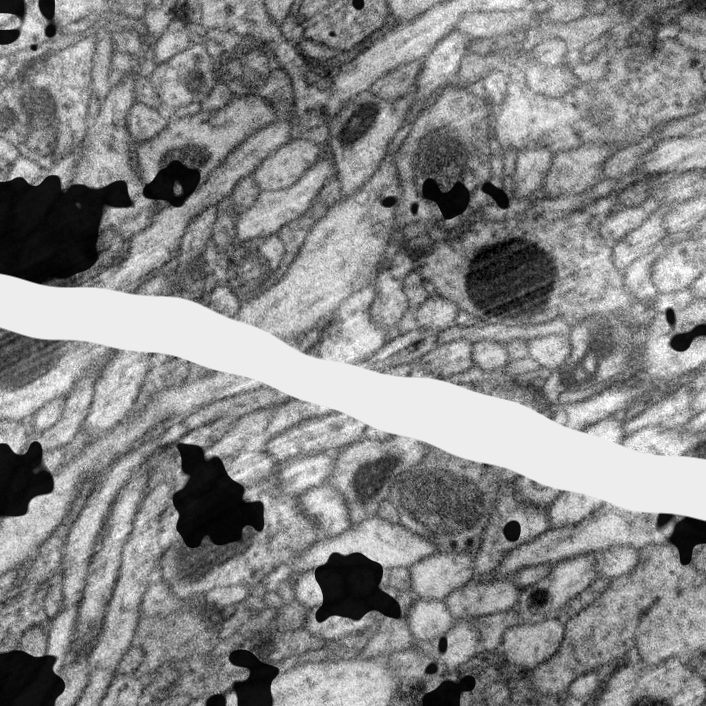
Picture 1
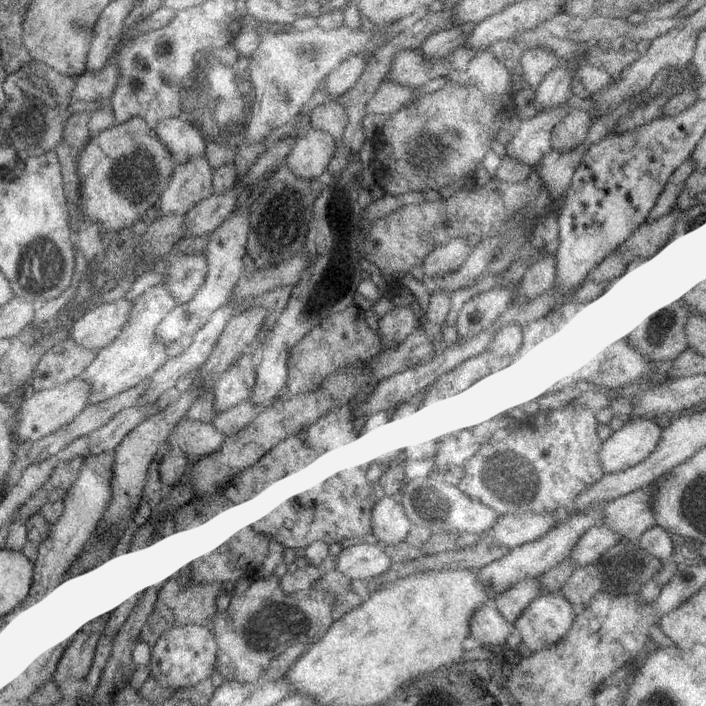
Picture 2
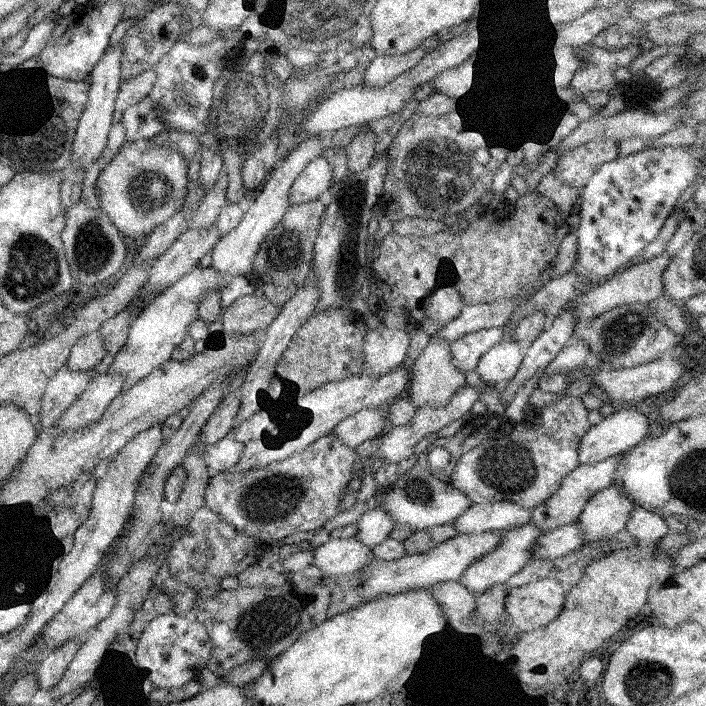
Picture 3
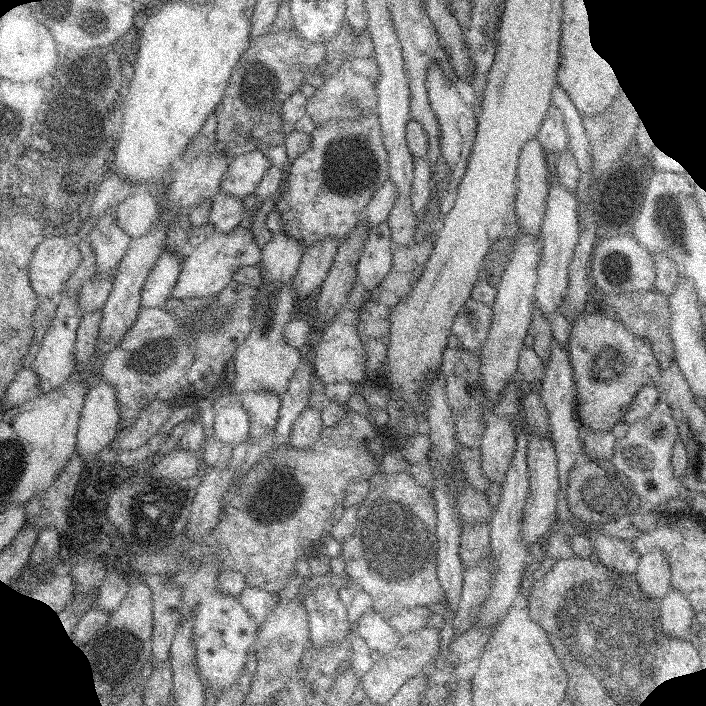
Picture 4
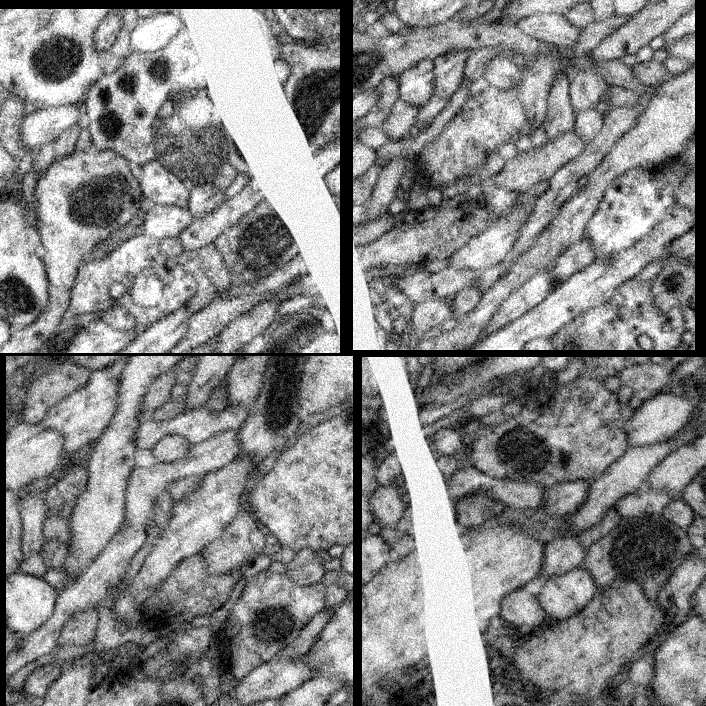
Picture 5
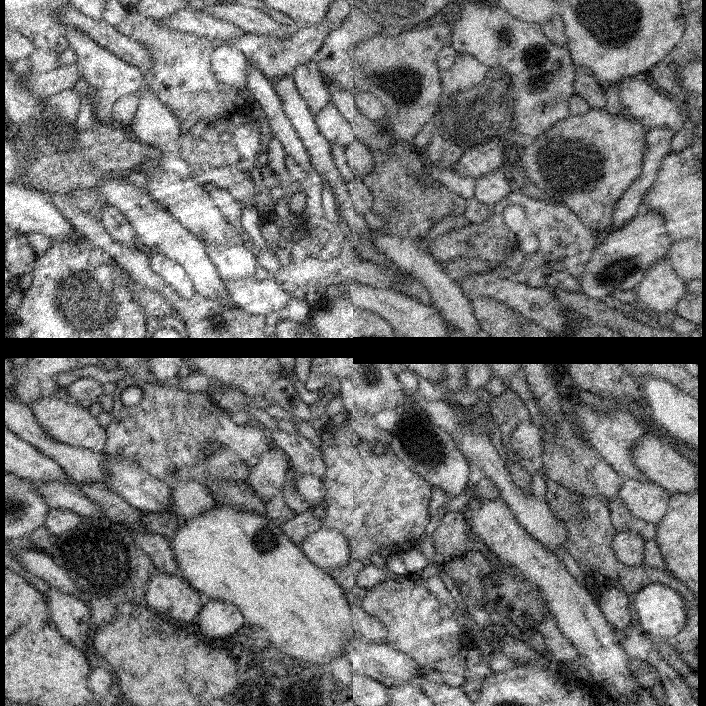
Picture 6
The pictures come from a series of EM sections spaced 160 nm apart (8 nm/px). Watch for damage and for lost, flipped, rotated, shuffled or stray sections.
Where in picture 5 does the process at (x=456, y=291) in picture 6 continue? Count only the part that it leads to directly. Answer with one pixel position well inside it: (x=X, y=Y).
(x=214, y=363)

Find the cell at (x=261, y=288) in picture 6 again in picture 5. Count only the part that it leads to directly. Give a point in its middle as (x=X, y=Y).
(x=432, y=313)

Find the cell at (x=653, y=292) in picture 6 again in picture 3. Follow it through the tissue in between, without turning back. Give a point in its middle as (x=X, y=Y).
(x=0, y=341)

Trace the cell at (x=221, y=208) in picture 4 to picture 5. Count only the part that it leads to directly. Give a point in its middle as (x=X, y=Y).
(x=387, y=505)

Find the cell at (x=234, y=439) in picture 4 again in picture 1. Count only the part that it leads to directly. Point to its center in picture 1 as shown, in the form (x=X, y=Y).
(x=490, y=356)

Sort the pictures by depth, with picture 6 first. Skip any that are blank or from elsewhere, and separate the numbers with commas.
6, 5, 2, 3, 4, 1

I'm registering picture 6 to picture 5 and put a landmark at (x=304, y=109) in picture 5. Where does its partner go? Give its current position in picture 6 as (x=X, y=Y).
(x=414, y=95)

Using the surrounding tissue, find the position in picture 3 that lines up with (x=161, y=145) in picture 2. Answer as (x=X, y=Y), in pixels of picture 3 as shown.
(x=172, y=162)

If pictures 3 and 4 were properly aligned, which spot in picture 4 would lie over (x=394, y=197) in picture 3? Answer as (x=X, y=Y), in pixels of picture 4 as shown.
(x=415, y=502)

